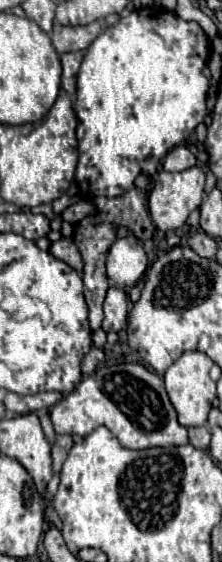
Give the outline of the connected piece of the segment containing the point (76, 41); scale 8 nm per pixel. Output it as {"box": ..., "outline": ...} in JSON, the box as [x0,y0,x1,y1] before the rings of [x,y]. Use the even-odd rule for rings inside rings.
{"box":[51,21,105,55],"outline":[[[101,21],[83,25],[83,27],[63,27],[63,25],[55,23],[51,39],[53,39],[55,51],[61,55],[61,53],[69,53],[69,51],[87,49],[103,29],[105,27],[101,25]]]}

